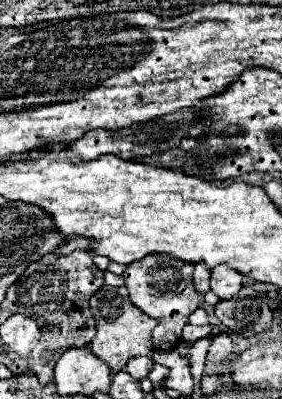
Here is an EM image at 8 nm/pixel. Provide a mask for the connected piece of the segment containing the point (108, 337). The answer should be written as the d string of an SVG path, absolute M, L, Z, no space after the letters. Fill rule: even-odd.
M104 285L102 291L98 291L98 295L94 295L94 299L90 299L90 309L94 313L96 329L98 329L96 337L90 343L90 349L98 359L102 359L110 365L112 373L122 371L126 367L128 359L132 359L132 357L154 353L152 329L158 325L158 321L148 317L146 313L142 313L138 307L134 307L130 303L126 287Z

